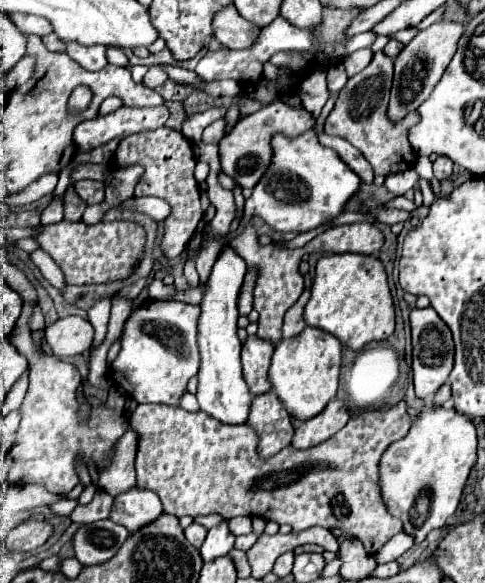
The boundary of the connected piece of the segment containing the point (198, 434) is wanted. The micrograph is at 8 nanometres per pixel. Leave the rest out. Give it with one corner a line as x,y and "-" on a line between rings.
401,400
397,402
395,406
391,406
389,410
381,412
381,410
373,410
373,412
363,412
355,418
351,418
343,430
339,430
335,436
331,436
331,442
323,442
323,444
317,444
317,446
311,446
311,448
305,448
305,450
297,450
293,446
287,446
285,450
277,452
275,456
271,458
261,458
257,454
257,447
259,442
259,436
257,433
247,424
242,425
227,425
209,418
205,412
197,412
197,414
191,414
183,408
171,408
171,406
161,406
161,404
141,404
137,406
137,410
129,416
131,420
131,428
137,432
137,458
135,458
135,470
137,470
137,486
139,488
145,488
145,490
153,490
159,500
163,502
163,508
167,514
173,514
177,518
181,516
199,516
199,514
221,514
225,520
229,518
235,518
235,516
261,516
265,520
273,520
277,524
289,524
293,526
295,532
301,532
305,528
311,528
311,526
323,526
323,528
339,528
343,532
347,532
349,536
355,536
363,542
365,550
369,554
375,554
391,536
395,536
397,532
403,530
401,526
401,520
391,516
387,512
387,506
381,498
379,492
375,492
375,480
379,480
379,460
381,460
381,454
397,440
401,440
407,432
409,432
409,426
413,424
413,418
407,414
407,404

